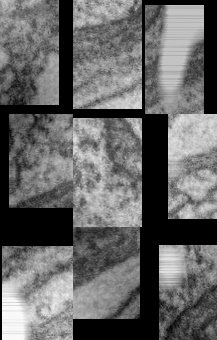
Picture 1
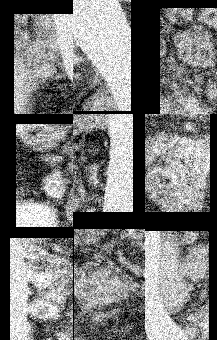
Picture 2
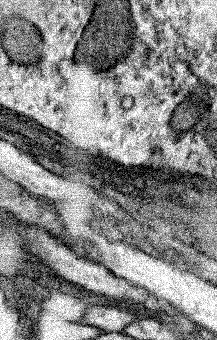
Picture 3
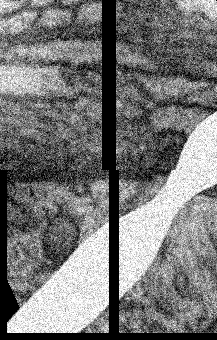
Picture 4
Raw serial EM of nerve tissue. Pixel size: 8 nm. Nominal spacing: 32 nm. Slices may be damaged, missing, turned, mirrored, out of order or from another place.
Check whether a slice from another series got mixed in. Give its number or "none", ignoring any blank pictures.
2

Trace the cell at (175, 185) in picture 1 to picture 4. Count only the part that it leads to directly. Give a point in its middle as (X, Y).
(53, 16)

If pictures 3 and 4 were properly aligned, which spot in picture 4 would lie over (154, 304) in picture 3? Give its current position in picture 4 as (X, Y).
(19, 51)

